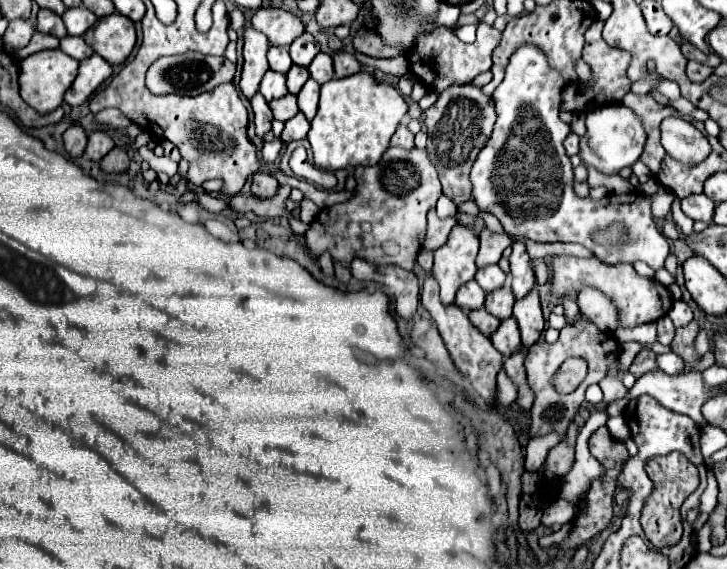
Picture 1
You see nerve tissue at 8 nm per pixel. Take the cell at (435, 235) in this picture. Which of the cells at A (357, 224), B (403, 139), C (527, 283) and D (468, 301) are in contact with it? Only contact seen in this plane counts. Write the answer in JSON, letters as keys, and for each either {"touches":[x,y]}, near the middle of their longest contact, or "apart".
{"A":{"touches":[425,229]},"B":"apart","C":"apart","D":"apart"}

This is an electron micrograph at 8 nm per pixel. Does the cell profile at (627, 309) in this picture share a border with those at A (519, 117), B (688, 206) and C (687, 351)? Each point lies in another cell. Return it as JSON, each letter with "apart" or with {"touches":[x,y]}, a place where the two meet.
{"A":{"touches":[612,264]},"B":"apart","C":"apart"}

